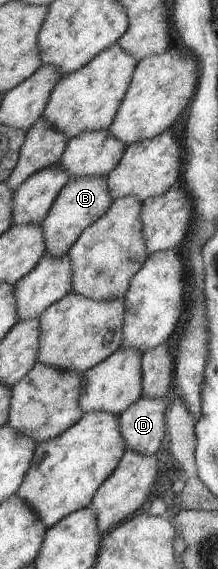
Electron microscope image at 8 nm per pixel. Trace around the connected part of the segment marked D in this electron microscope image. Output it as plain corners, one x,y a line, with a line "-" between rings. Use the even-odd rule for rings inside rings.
142,397
118,418
125,438
125,450
144,456
154,456
166,432
164,422
166,402
163,398

